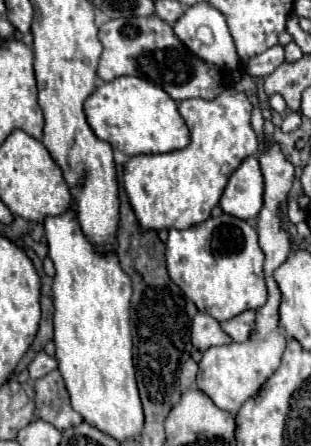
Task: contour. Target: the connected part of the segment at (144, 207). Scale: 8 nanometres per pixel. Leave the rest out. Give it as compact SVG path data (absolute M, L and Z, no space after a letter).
M227 87L213 101L179 101L179 113L191 131L191 143L179 151L153 157L137 155L125 163L125 191L143 229L187 229L209 219L231 173L259 149L251 127L251 109L247 95L233 87Z

